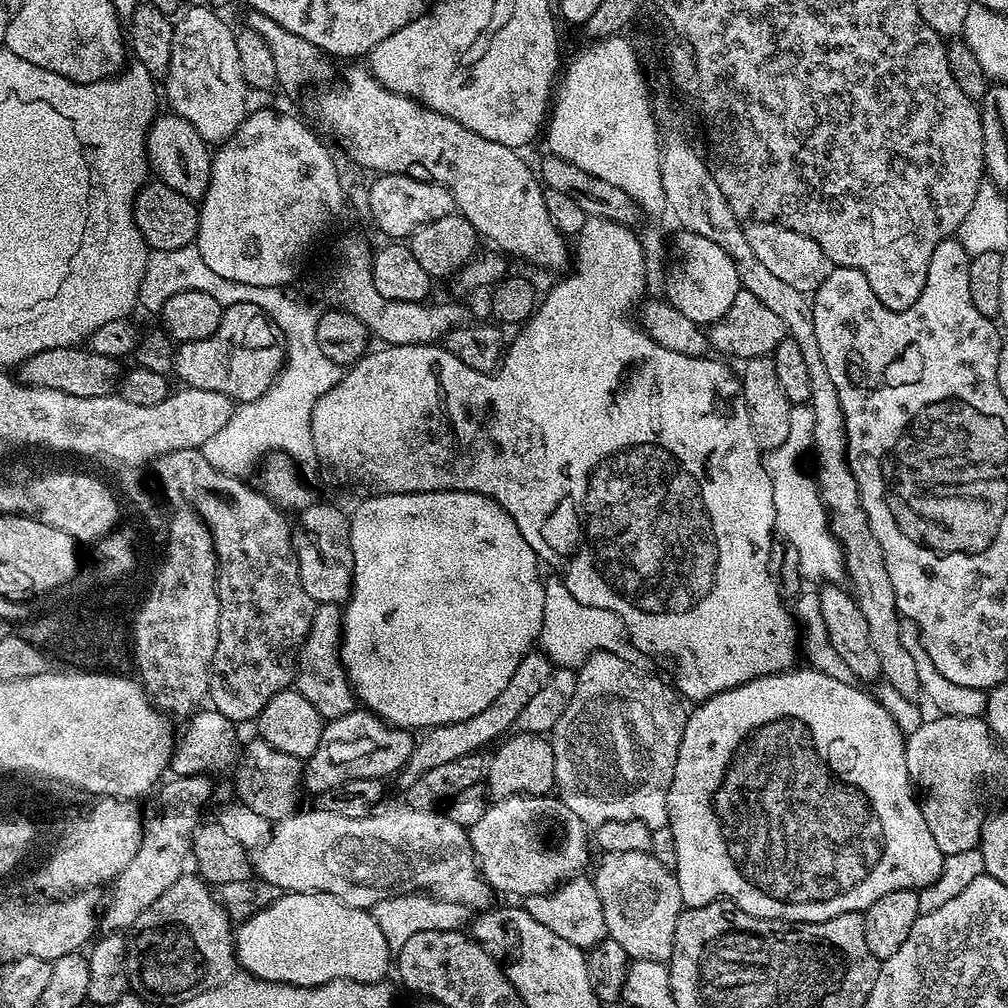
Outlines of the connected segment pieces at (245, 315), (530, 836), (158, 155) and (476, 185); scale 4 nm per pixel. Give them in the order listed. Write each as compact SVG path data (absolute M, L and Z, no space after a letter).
M229 304L225 307L222 314L222 322L218 322L218 330L214 330L214 334L210 334L210 338L202 338L198 342L186 342L180 344L174 352L174 376L181 381L181 385L197 388L198 390L214 390L218 394L226 394L233 402L243 402L245 400L257 400L266 394L266 390L270 390L270 386L276 380L276 375L284 366L284 335L282 330L278 330L278 326L269 316L264 313L258 306L253 304Z
M559 795L501 796L489 803L486 814L482 814L482 818L478 818L478 822L468 829L468 841L472 844L472 853L476 855L484 881L497 893L513 892L517 898L523 898L550 892L553 888L559 888L565 880L583 873L584 863L588 860L590 832L582 818L578 818L578 814L574 814L574 810L570 810Z
M175 114L167 115L157 115L149 126L148 136L145 138L148 167L151 175L159 183L170 186L170 190L178 190L178 194L185 198L199 202L203 200L210 186L213 153L209 144L202 138L202 134L198 134L198 130L194 130L194 126L186 122L186 118Z
M367 67L348 68L344 72L344 81L333 88L325 87L316 100L318 118L315 127L325 137L333 136L340 143L340 148L360 168L369 168L372 174L398 174L413 176L419 180L430 180L441 184L456 203L456 212L474 226L477 237L489 240L493 249L517 256L520 260L529 260L540 268L564 268L570 264L570 248L566 245L566 237L550 222L550 214L546 214L544 188L537 173L528 169L521 153L514 148L507 148L498 142L490 142L490 138L482 138L482 134L474 134L466 130L454 118L446 118L446 114L438 114L416 100L391 92L373 78Z

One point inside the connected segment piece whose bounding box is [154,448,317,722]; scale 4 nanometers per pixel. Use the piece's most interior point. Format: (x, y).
(265, 613)

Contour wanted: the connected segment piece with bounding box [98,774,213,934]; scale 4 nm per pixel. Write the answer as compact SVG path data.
M186 775L169 779L160 790L155 793L154 806L152 812L145 813L144 832L142 842L139 844L138 853L134 854L134 859L122 870L122 874L116 876L111 881L110 894L104 900L104 907L98 916L98 926L103 933L124 932L131 929L134 921L137 920L141 912L148 909L150 905L158 900L178 880L178 878L189 873L193 863L192 842L193 834L200 825L200 812L204 804L210 798L210 790L213 780L209 775Z

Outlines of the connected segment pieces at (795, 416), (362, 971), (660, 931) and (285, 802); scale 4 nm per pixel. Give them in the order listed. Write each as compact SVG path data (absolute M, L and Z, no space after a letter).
M808 404L795 405L790 410L790 438L782 442L782 446L775 448L773 452L767 453L766 467L768 477L774 490L774 518L776 519L776 532L783 539L798 550L798 562L800 563L800 574L805 581L816 580L821 576L824 582L840 582L846 576L846 557L840 541L836 539L833 525L830 523L830 517L827 508L824 507L824 497L820 495L820 490L816 486L816 481L811 475L808 476L800 469L800 459L812 447L812 435L814 434L814 414Z
M289 892L278 902L266 906L235 929L236 959L239 967L249 976L279 984L293 984L303 988L322 986L335 980L353 980L363 984L379 984L390 972L394 953L386 946L378 922L371 911L355 908L325 892Z
M622 850L603 853L599 858L594 883L598 898L602 898L608 936L632 960L671 960L674 926L678 926L680 913L685 909L675 871L658 862L651 852Z
M253 738L245 748L243 745L234 765L235 772L235 799L250 806L256 814L262 814L262 818L275 822L297 811L296 795L302 792L304 764L294 754L278 750L265 740Z

